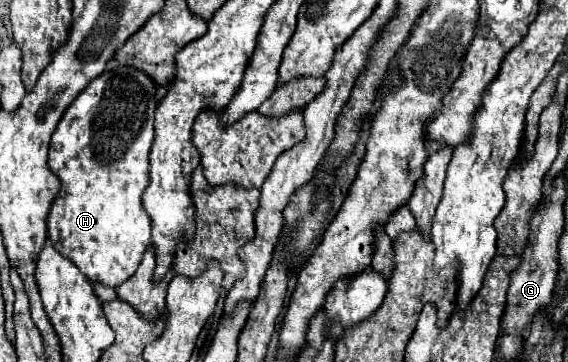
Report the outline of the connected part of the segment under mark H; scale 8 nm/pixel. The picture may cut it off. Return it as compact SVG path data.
M118 66L110 72L96 76L68 106L50 142L48 164L60 178L60 192L48 212L48 238L54 248L72 260L92 282L106 286L120 286L128 280L144 250L152 244L152 222L142 204L142 192L148 186L148 154L154 142L154 112L158 84L134 66Z

